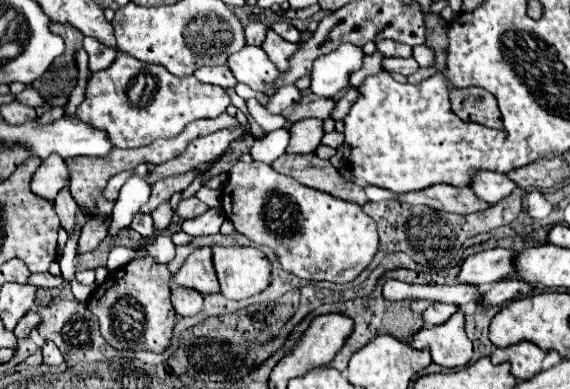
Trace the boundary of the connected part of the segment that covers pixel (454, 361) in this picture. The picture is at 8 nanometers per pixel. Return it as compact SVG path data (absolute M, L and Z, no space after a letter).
M458 310L444 324L416 332L412 348L430 350L432 360L446 368L468 364L472 358L472 342L464 330L464 312Z

